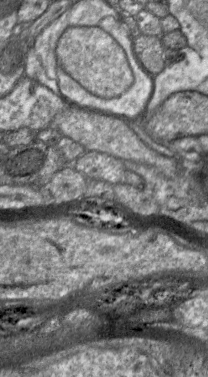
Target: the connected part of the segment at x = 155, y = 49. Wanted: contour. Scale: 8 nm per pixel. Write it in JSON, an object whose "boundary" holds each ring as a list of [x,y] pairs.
{"boundary":[[[140,34],[133,39],[134,54],[143,70],[155,77],[166,66],[164,62],[164,49],[161,38]]]}

